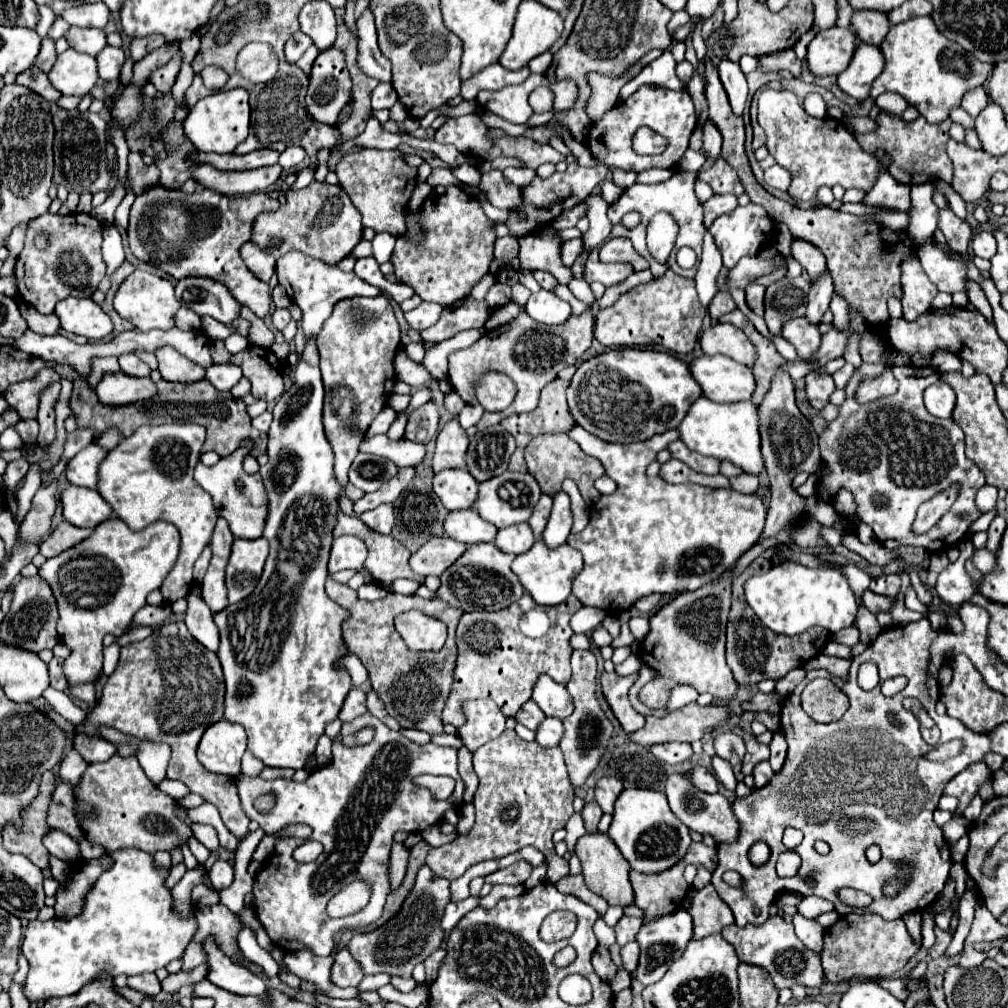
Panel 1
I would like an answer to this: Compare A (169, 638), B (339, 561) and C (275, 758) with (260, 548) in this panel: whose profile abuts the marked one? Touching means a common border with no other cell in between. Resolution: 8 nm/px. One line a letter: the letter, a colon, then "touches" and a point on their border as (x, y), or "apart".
A: apart
B: apart
C: touches (261, 573)

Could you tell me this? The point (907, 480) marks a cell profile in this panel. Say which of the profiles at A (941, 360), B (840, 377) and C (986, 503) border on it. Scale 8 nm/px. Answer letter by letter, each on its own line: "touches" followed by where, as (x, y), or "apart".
A: touches (934, 368)
B: touches (849, 379)
C: touches (975, 500)

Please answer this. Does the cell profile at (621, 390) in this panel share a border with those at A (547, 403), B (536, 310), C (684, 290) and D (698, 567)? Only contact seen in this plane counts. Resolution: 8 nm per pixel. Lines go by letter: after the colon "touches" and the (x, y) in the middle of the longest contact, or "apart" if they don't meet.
A: touches (567, 407)
B: apart
C: touches (645, 348)
D: touches (620, 442)

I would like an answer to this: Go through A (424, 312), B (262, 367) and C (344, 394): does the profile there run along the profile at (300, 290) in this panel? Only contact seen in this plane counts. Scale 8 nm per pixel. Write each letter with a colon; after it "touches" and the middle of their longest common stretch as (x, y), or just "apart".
A: apart
B: apart
C: touches (337, 303)

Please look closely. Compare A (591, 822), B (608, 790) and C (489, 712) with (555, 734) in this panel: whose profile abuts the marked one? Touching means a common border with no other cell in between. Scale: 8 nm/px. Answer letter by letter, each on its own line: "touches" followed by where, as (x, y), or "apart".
A: apart
B: apart
C: apart

